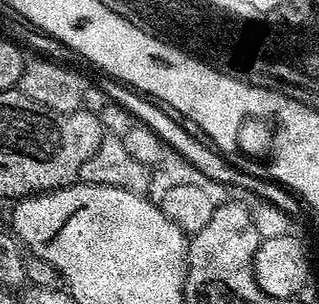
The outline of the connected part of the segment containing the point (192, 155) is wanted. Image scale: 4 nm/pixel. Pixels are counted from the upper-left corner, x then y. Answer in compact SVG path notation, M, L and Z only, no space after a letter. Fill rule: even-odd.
M112 78L107 79L106 82L103 81L100 87L109 101L120 105L137 121L140 121L145 127L157 133L171 151L173 149L178 152L186 161L190 162L206 177L224 184L244 186L250 189L248 191L253 195L258 195L267 200L267 202L274 203L279 209L282 209L282 211L287 213L289 217L296 217L295 215L299 212L300 208L302 209L299 199L291 191L288 191L286 188L273 181L267 179L264 179L265 181L260 180L234 168L230 163L224 160L226 158L219 151L216 151L207 144L198 142L198 140L186 133L184 128L182 128L180 121L176 122L172 120L170 116L166 116L162 108L151 99L140 95L138 92L130 89L126 84Z

